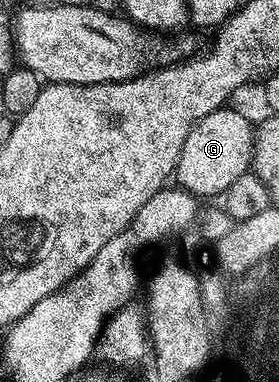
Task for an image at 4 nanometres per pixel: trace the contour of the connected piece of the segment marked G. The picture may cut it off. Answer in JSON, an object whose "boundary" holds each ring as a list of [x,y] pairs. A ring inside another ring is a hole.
{"boundary":[[[221,108],[202,116],[190,128],[186,144],[178,156],[174,175],[180,189],[189,190],[197,199],[212,198],[215,194],[227,195],[238,176],[249,173],[254,148],[254,126],[240,110]]]}

